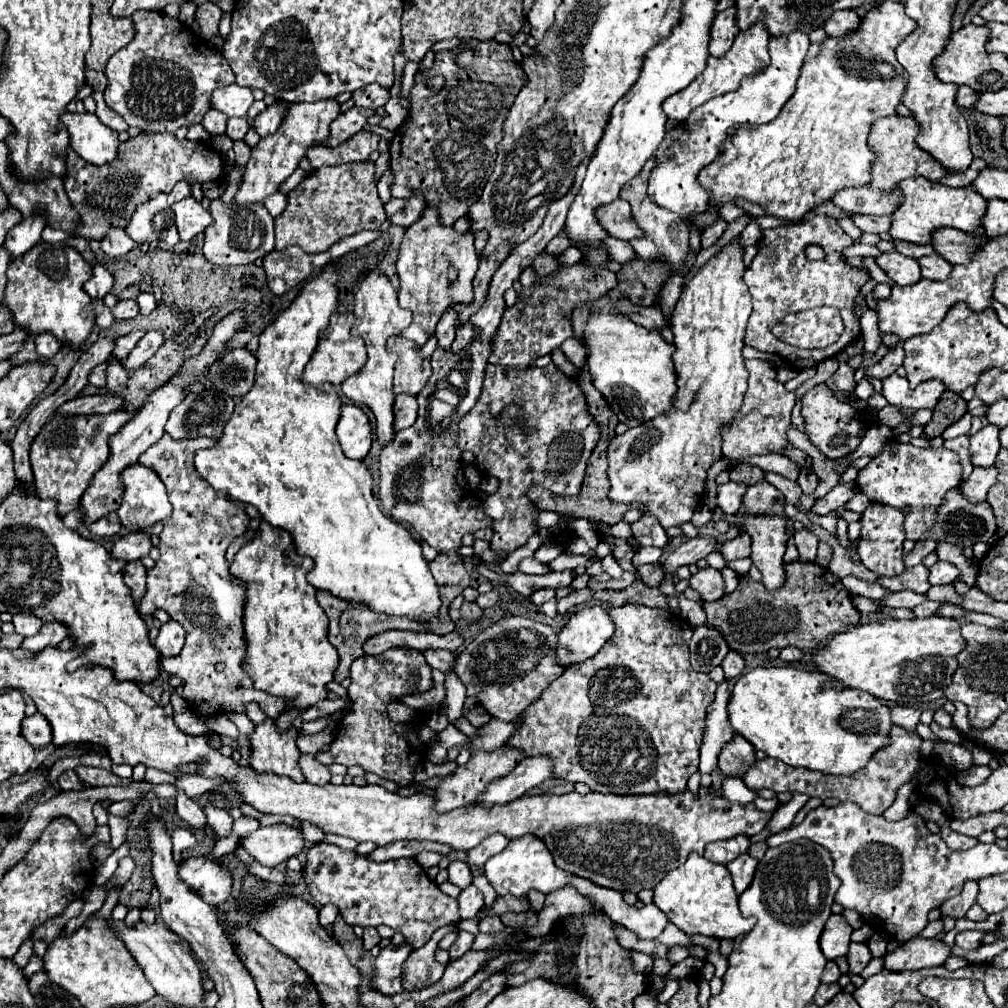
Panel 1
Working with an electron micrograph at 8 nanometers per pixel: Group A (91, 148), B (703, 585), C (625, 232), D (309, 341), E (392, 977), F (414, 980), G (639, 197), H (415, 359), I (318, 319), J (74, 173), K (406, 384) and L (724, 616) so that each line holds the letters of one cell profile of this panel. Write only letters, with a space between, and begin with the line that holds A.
A
B
C
D I
E
F
G
H K
J
L

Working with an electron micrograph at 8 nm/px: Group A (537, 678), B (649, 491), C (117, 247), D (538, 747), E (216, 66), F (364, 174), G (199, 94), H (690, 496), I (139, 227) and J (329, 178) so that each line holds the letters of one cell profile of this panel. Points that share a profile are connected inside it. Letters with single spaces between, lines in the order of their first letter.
A
B H
C
D
E G
F J
I

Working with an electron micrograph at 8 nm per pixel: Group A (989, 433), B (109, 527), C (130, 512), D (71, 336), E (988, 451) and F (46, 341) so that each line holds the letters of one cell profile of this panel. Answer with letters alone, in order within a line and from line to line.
A E
B
C
D
F

